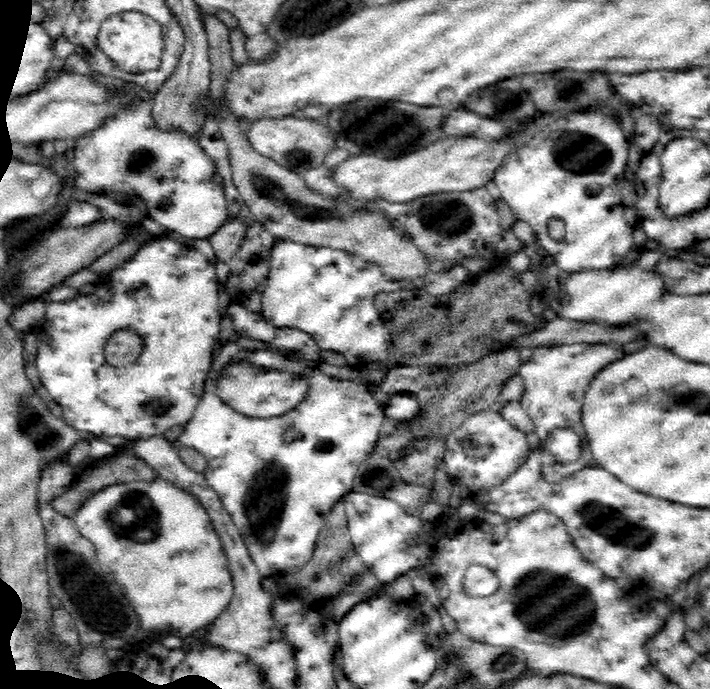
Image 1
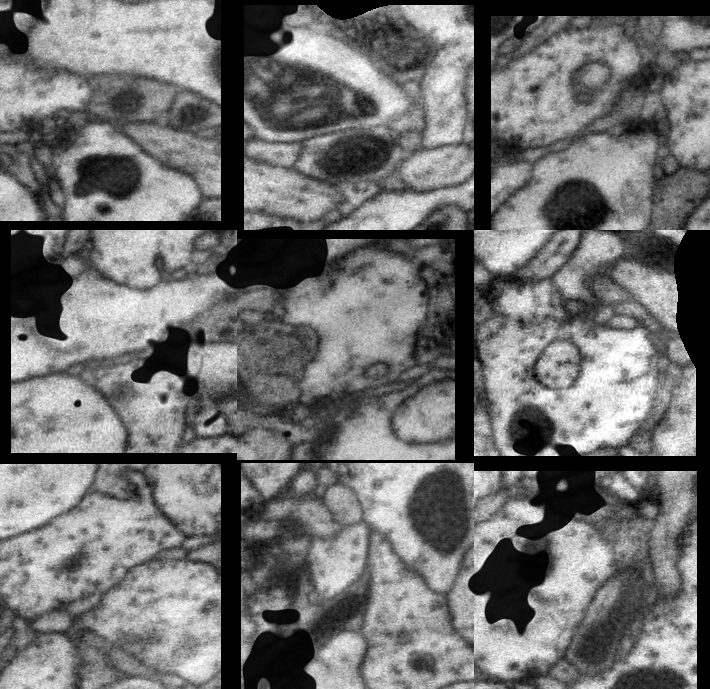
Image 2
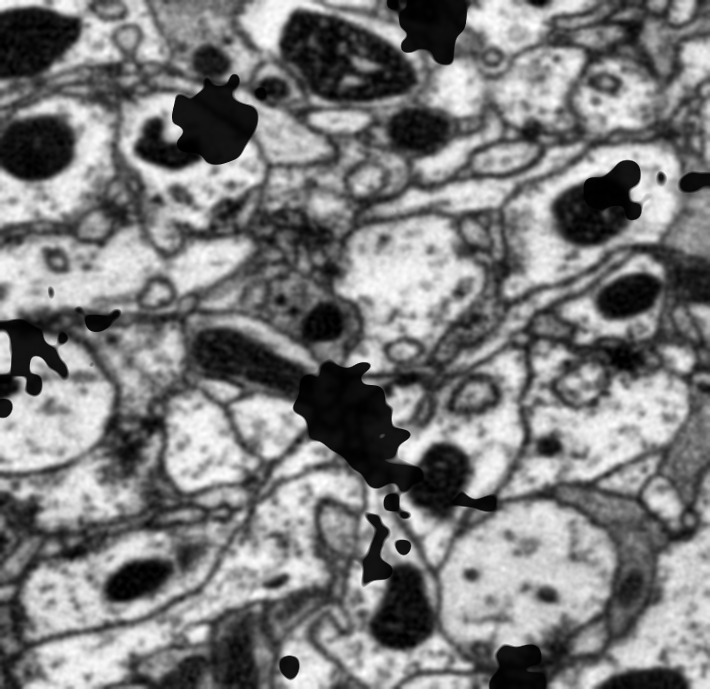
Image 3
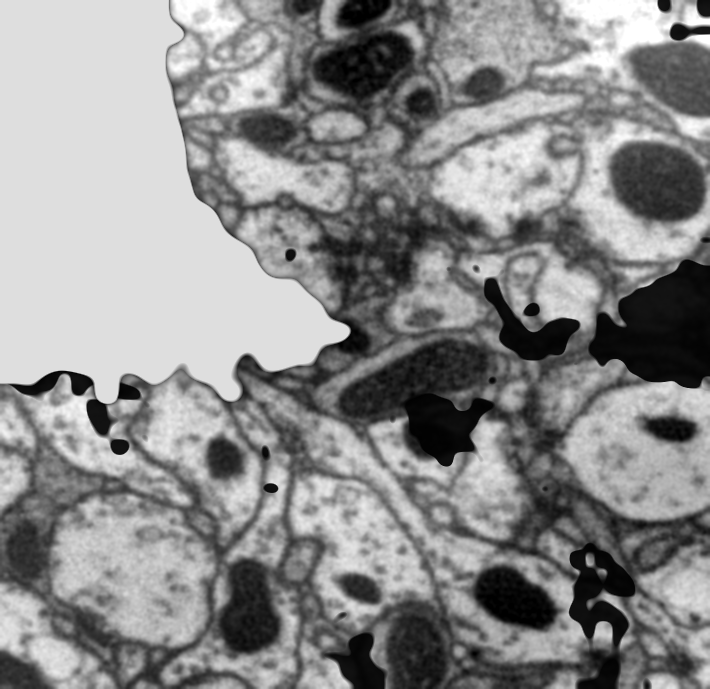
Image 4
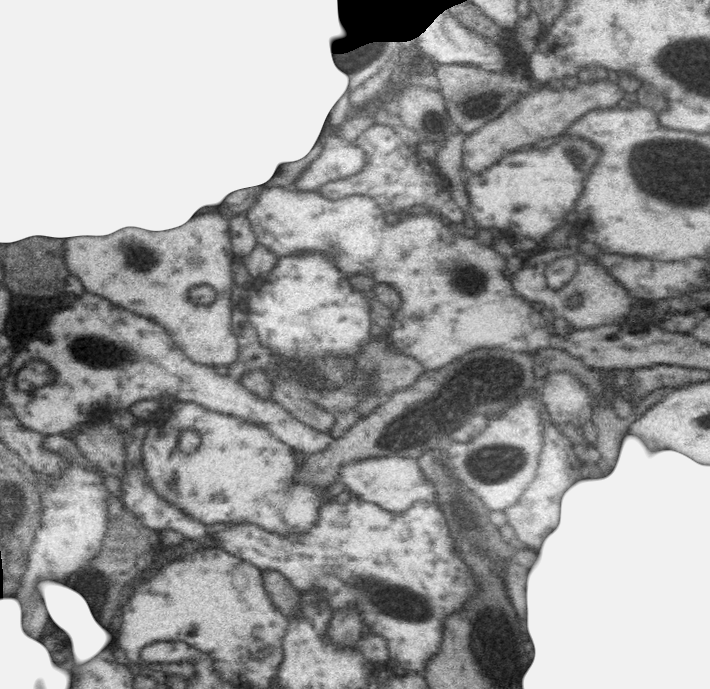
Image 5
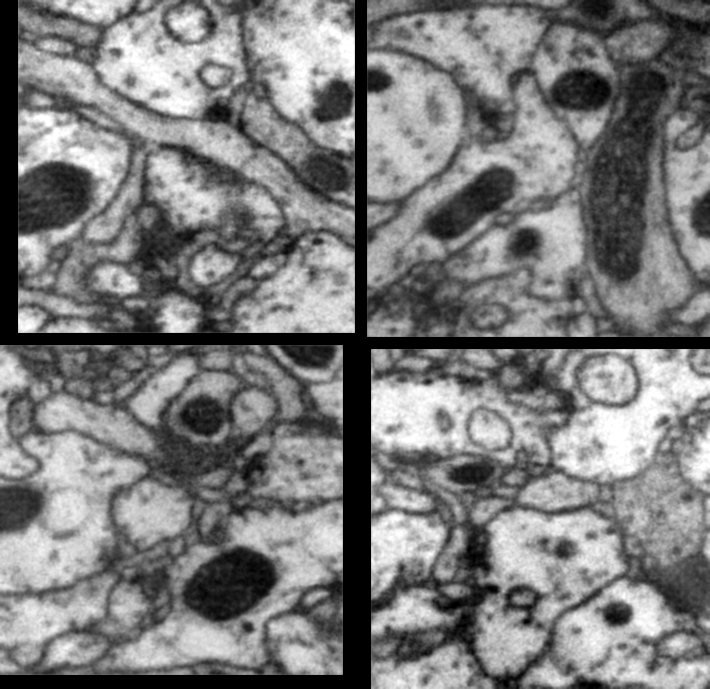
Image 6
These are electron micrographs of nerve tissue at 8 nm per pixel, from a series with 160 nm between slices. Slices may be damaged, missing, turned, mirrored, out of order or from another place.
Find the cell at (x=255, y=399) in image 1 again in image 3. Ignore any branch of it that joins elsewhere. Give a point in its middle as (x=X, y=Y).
(x=478, y=394)

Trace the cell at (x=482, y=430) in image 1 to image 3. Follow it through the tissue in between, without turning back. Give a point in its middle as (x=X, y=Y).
(x=200, y=450)

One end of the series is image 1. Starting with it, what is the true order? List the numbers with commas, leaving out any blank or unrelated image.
1, 2, 3, 4, 5, 6

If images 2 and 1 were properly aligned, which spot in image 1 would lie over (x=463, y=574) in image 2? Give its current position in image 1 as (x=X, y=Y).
(x=246, y=544)

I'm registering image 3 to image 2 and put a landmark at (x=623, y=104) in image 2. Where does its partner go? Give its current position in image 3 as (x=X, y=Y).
(x=664, y=110)

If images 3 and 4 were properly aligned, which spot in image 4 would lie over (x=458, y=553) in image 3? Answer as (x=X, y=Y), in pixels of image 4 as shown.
(x=201, y=551)

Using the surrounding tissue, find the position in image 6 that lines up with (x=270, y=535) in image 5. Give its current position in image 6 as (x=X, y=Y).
(x=124, y=136)

